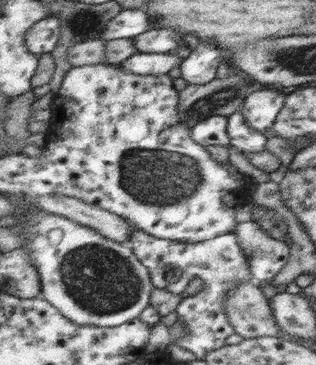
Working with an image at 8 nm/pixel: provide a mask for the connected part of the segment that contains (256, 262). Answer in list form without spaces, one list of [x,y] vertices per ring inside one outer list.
[[[252,220],[239,223],[235,234],[250,255],[250,270],[253,279],[269,282],[291,259],[291,242],[277,241],[267,235],[259,223]]]

